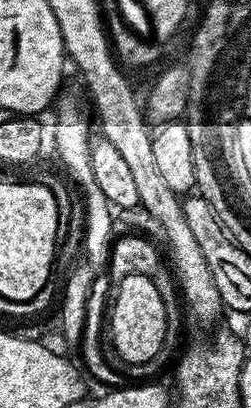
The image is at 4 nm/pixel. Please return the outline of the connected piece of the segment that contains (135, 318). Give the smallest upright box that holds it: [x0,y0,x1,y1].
[109,273,166,364]

